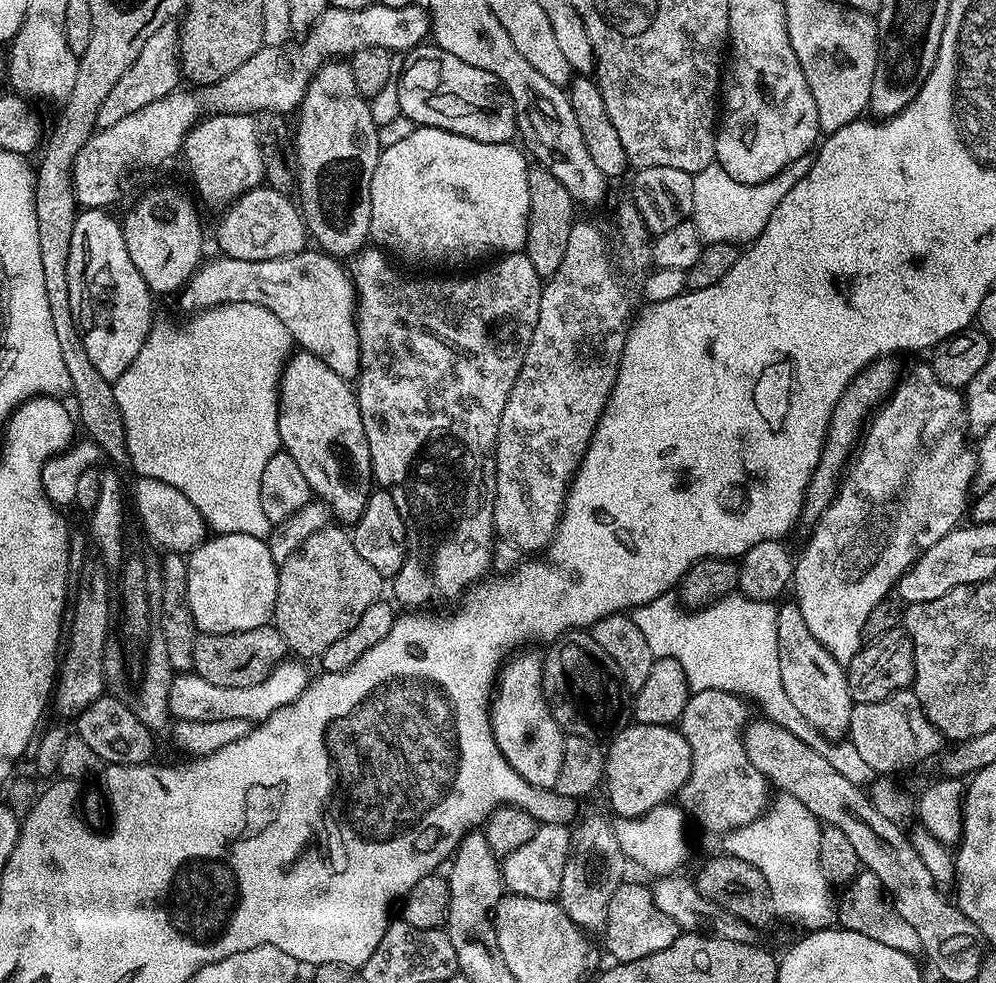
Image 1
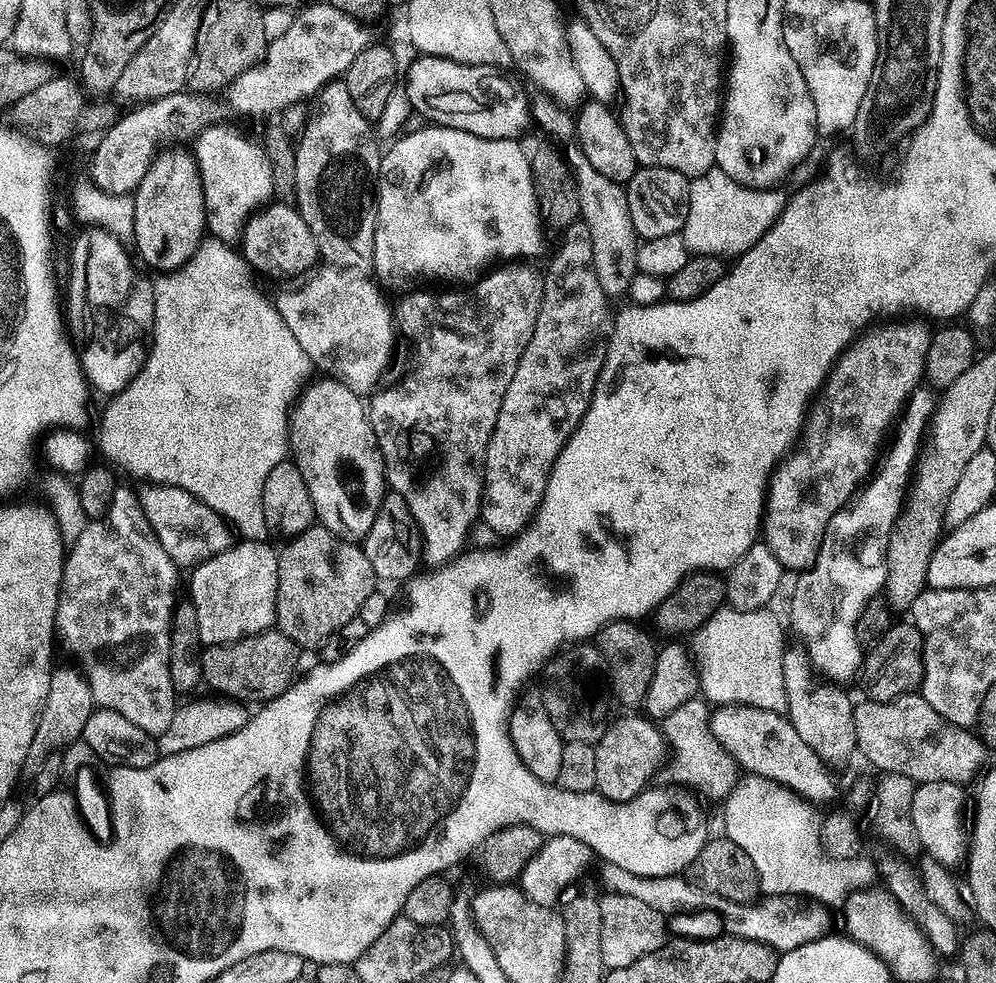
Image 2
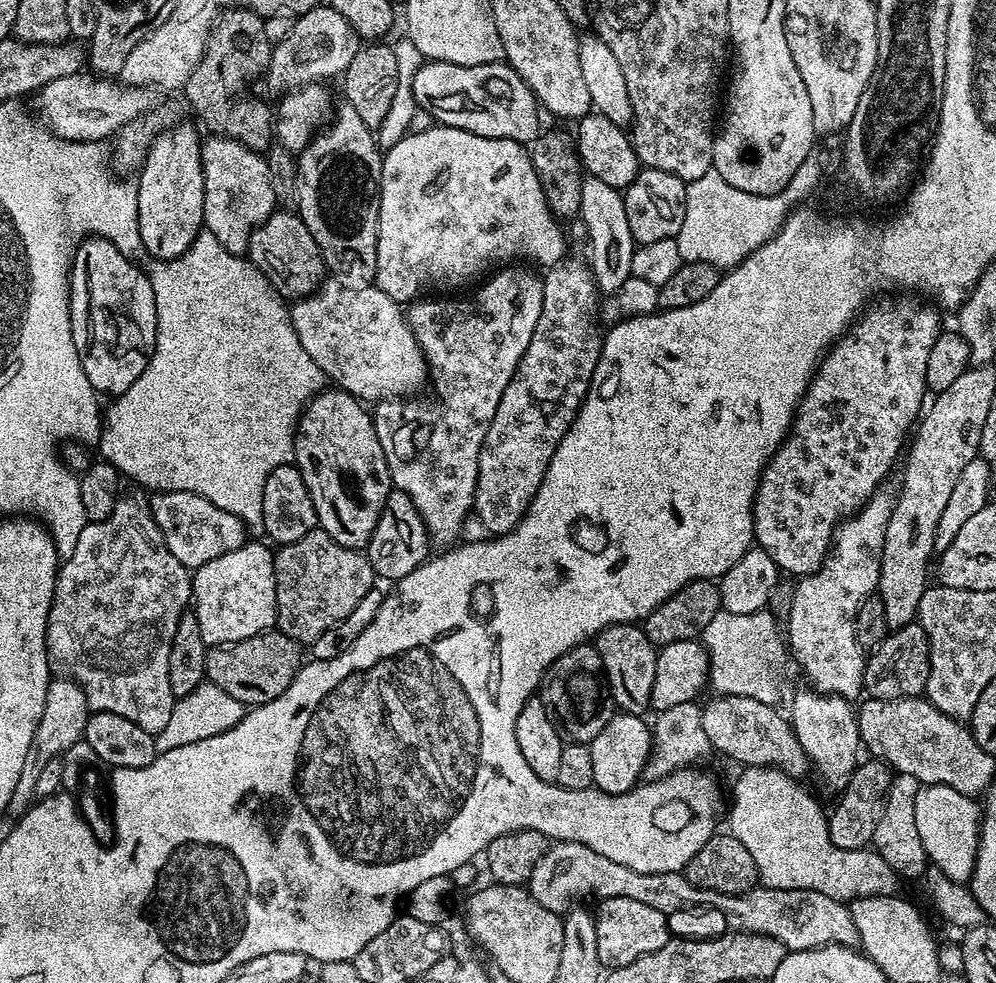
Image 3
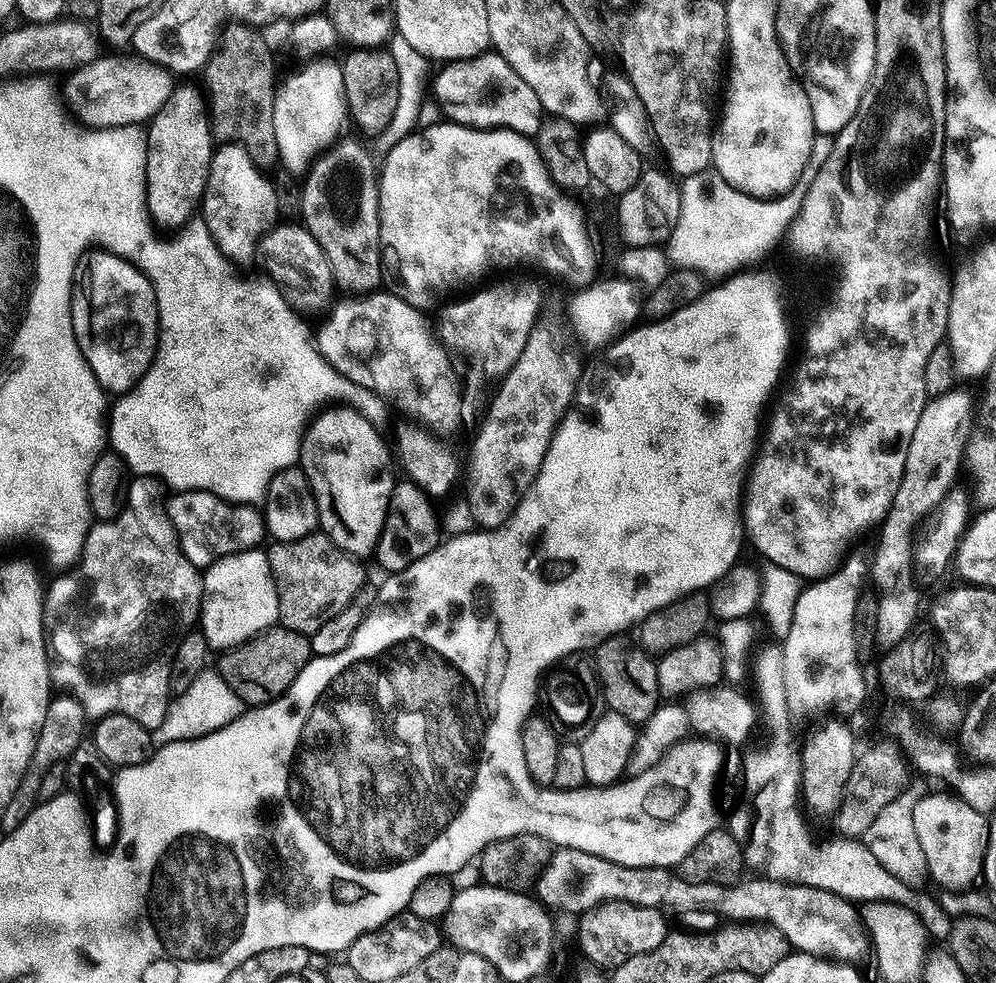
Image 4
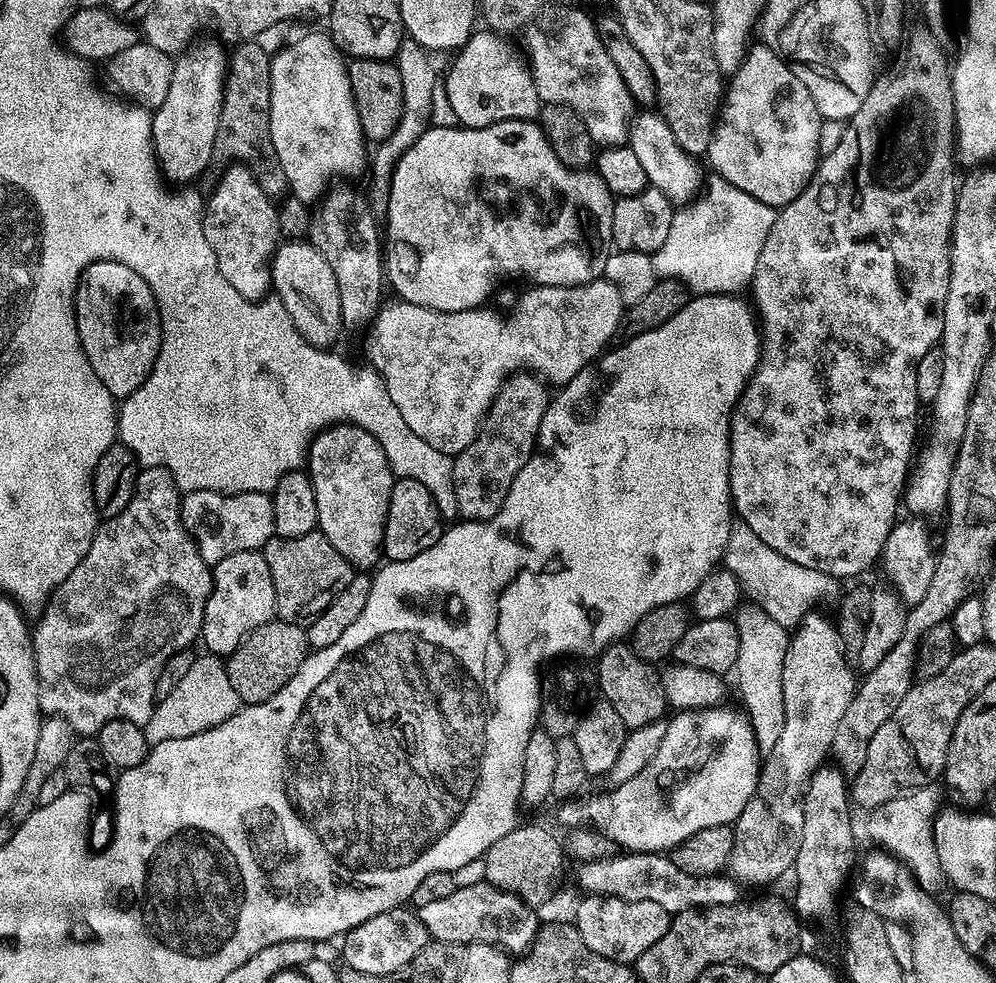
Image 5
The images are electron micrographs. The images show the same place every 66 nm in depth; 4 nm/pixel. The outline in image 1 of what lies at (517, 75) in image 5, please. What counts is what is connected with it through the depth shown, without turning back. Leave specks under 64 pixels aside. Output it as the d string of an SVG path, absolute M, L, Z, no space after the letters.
M425 42L419 48L407 53L404 69L395 81L398 86L399 115L413 120L416 126L425 128L441 128L459 136L465 136L487 144L507 144L517 135L514 102L505 92L503 84L486 70L478 70L478 66L470 66L470 62L462 62L462 58L454 58L446 50L437 48L435 43Z

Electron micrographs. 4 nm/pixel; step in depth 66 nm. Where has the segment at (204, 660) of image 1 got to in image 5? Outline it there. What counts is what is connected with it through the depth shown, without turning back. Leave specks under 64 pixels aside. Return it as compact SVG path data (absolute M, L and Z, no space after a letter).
M273 618L270 622L258 626L258 630L249 634L240 643L238 650L234 650L231 656L227 657L230 686L234 686L234 694L238 694L244 704L261 704L274 698L274 694L278 694L278 690L282 690L282 686L286 686L286 682L290 682L294 674L298 674L308 655L310 649L307 631L301 625Z

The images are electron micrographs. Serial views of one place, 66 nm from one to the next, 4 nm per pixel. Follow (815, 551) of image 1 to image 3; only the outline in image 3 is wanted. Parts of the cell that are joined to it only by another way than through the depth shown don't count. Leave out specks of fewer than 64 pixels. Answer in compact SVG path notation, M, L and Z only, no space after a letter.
M880 494L875 497L871 506L865 507L855 516L843 521L836 529L834 543L824 565L797 583L800 585L797 586L796 593L792 596L792 605L788 608L786 644L791 655L792 652L796 655L805 678L816 687L813 689L817 693L842 696L845 700L852 702L865 687L866 656L859 642L856 641L856 615L864 598L873 595L880 582L880 555L884 549L886 526L892 513L892 506L893 501L887 500L884 494Z

